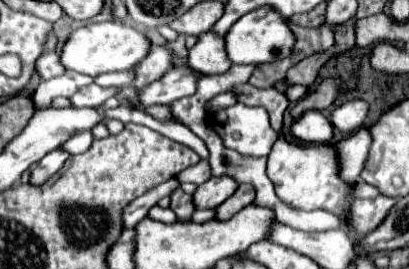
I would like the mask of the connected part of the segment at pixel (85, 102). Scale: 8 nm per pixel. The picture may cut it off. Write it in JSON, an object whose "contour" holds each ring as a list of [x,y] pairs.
{"contour":[[[89,84],[85,88],[81,88],[77,94],[71,96],[71,102],[75,108],[95,108],[95,106],[101,106],[107,98],[113,98],[117,96],[117,90],[121,88],[101,88],[97,84]]]}

